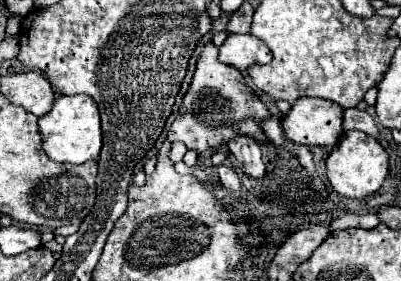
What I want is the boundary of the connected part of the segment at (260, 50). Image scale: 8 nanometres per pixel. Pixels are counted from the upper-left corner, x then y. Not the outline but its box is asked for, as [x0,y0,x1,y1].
[220,34,272,72]

